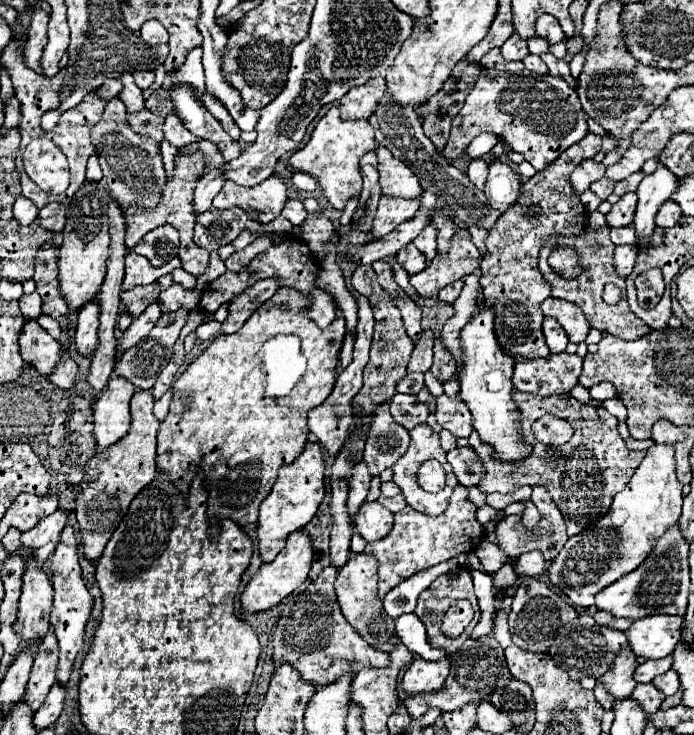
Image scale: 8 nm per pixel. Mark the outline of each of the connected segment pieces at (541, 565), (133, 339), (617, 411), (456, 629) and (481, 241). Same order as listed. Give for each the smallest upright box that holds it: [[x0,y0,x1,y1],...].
[[514,550,546,576],[122,300,162,350],[604,398,626,422],[442,600,474,638],[468,228,488,256]]

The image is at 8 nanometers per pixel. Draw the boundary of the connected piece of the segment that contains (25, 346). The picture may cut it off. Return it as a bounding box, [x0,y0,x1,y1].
[20,320,62,374]

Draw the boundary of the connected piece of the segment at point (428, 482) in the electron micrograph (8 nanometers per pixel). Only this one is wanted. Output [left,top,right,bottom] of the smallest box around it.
[418,460,446,492]

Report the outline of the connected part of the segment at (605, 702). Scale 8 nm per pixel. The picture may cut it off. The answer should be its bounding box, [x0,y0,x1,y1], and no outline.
[594,680,614,710]

